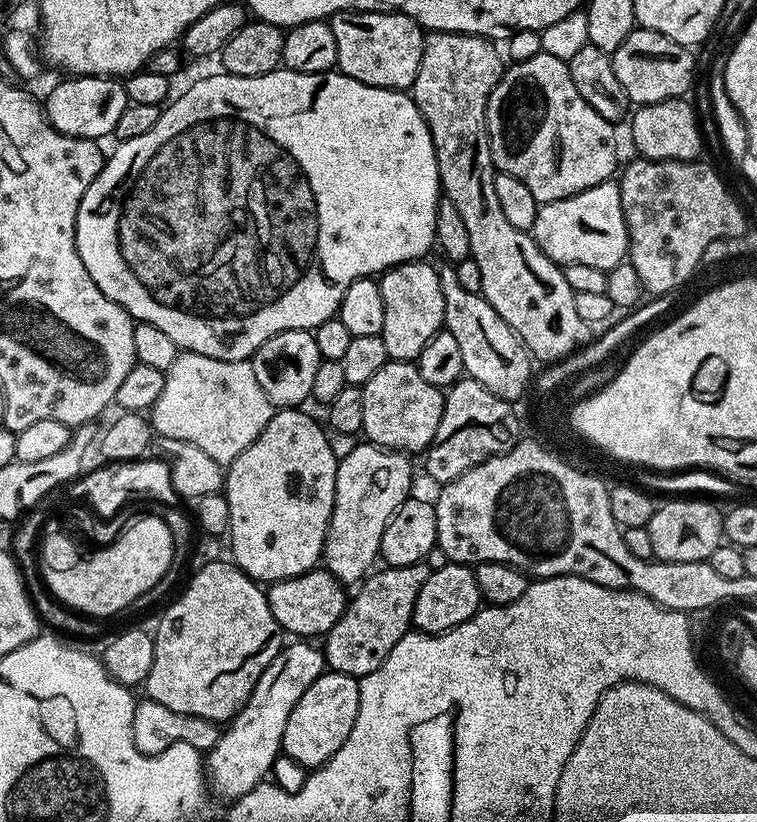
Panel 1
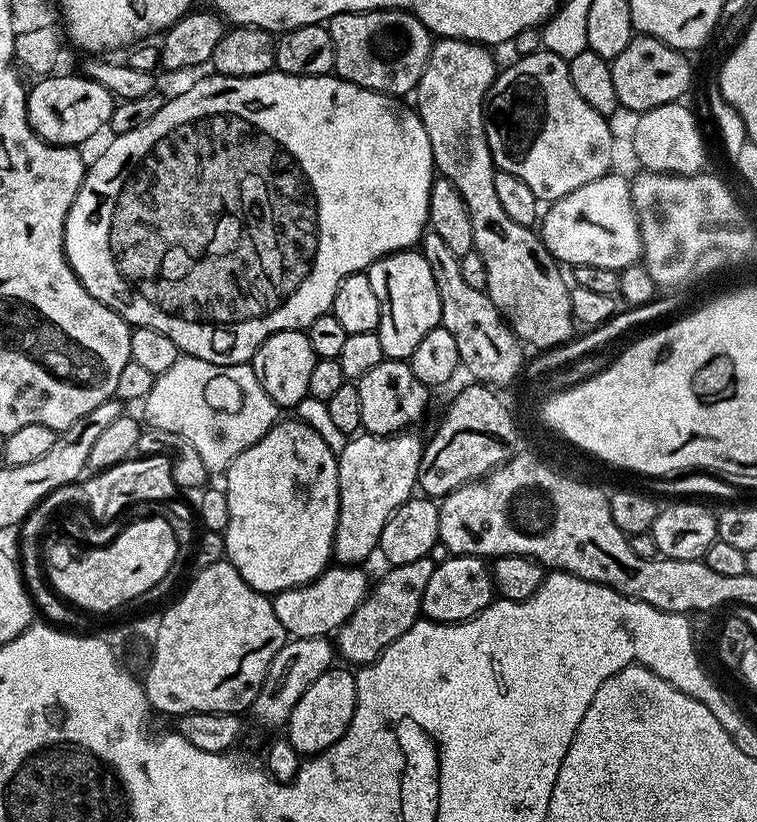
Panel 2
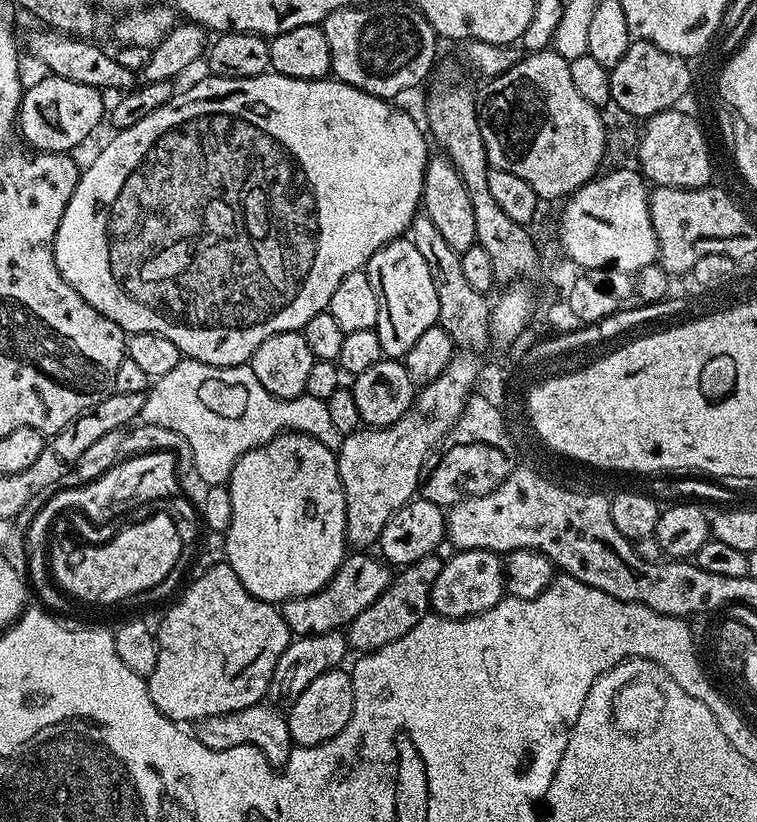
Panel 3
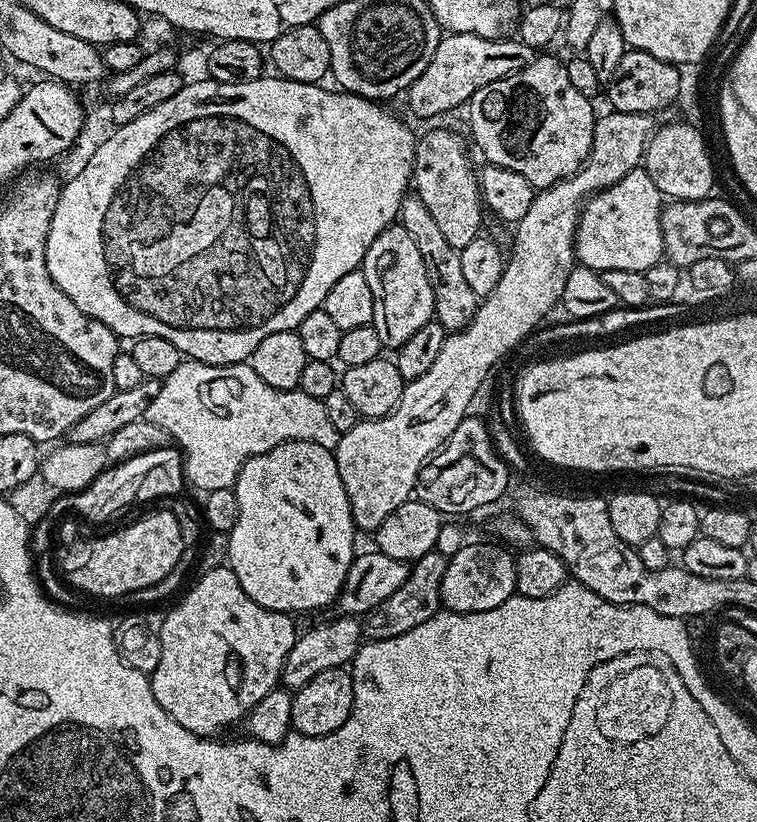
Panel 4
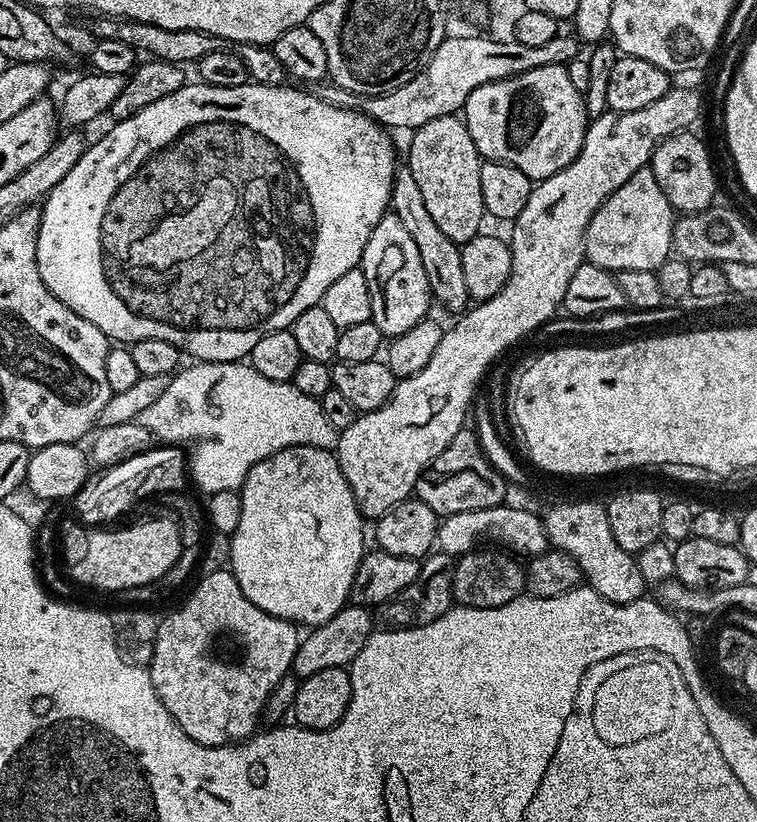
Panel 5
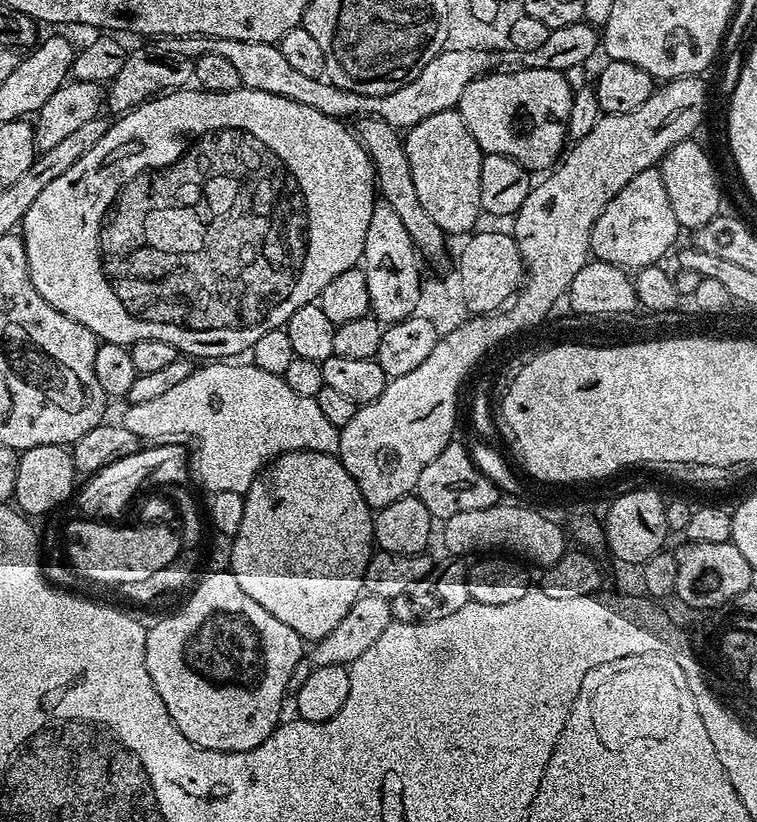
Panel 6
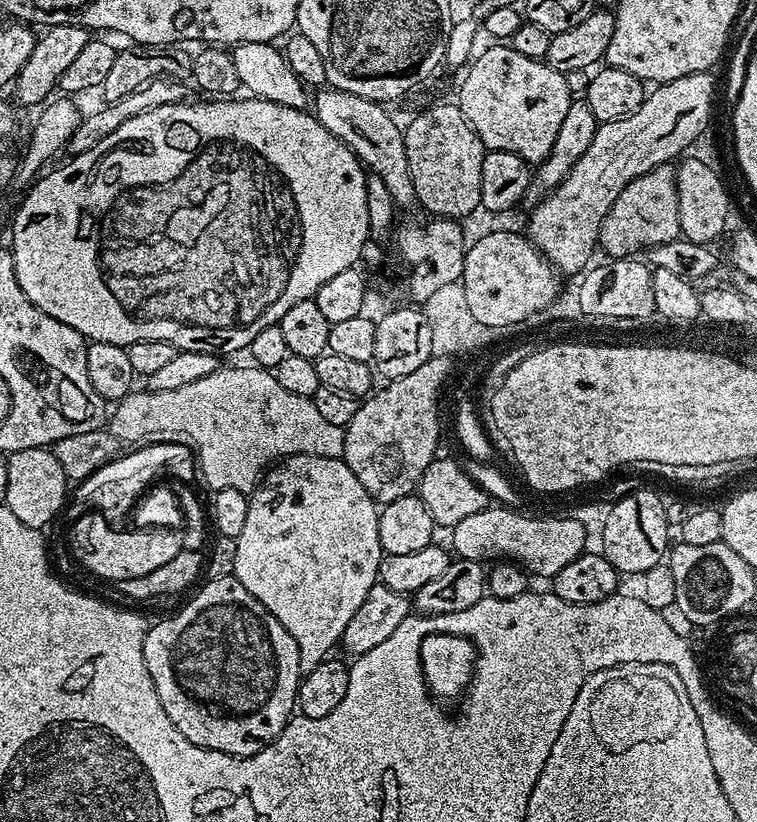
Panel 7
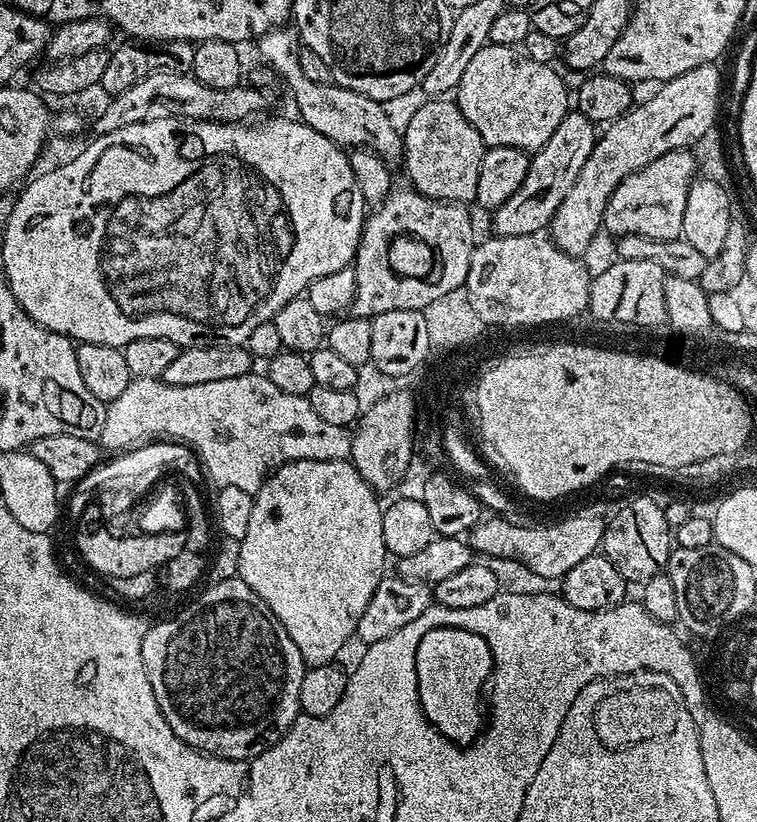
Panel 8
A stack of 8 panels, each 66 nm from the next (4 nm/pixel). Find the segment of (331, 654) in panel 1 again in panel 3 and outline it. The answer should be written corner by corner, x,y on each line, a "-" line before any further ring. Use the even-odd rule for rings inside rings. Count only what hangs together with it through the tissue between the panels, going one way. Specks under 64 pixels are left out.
436,554
424,556
410,565
401,567
397,571
400,573
394,576
388,589
347,625
346,639
353,649
357,648
357,653
370,652
373,648
380,648
391,640
396,640
429,615
434,578
438,578
442,563
441,557
438,557

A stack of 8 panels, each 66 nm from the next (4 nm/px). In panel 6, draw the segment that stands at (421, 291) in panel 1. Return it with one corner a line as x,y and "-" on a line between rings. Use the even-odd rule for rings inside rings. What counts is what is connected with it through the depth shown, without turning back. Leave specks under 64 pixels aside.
377,199
372,206
370,226
366,226
362,267
366,274
366,290
370,290
370,312
381,324
397,324
417,311
422,285
420,264
421,257
394,206

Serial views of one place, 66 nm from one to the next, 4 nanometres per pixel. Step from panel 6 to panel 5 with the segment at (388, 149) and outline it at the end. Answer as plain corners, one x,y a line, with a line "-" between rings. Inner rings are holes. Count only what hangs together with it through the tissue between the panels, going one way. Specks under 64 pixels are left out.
407,166
397,167
392,179
388,202
391,215
399,218
402,226
406,226
410,238
414,238
414,246
418,246
418,255
422,258
422,266
426,270
426,278
432,295
440,298
444,292
444,280
462,281
461,245
450,242
450,238
446,238
446,234
442,234
442,229
435,224
434,218
430,218
430,213
426,210
426,201
422,199
422,193
418,187
418,181
414,179
414,174
410,174

